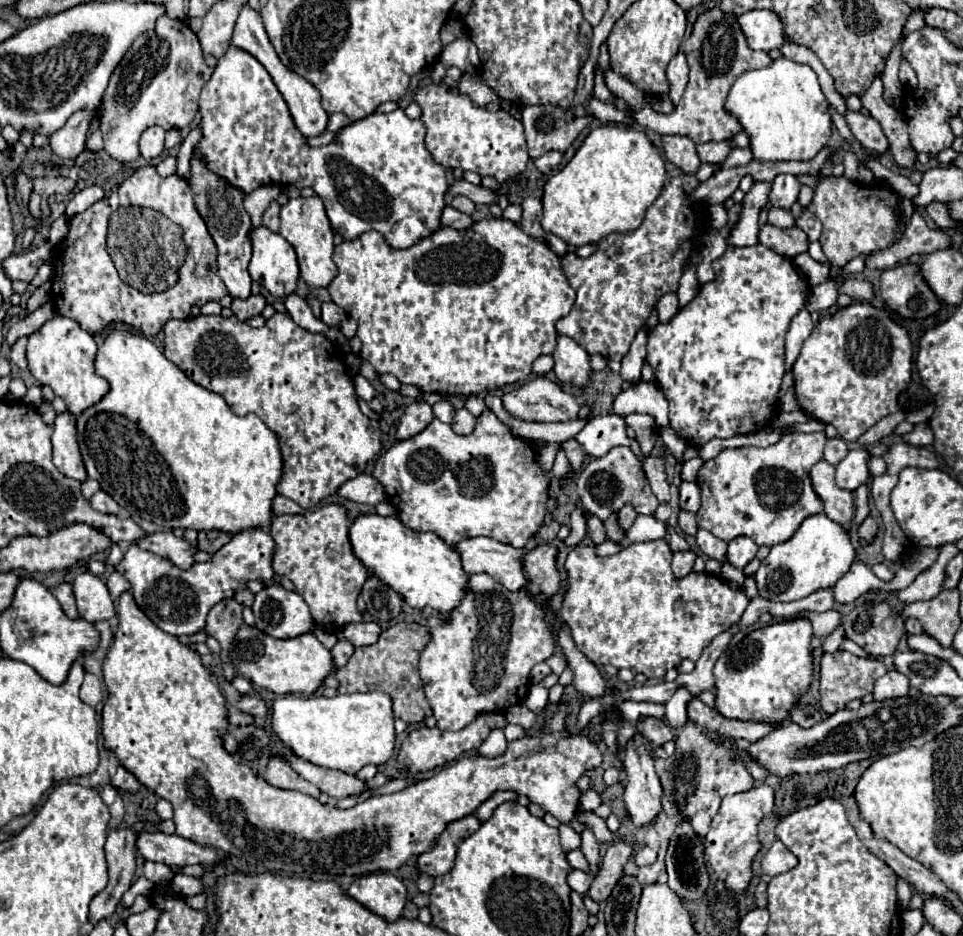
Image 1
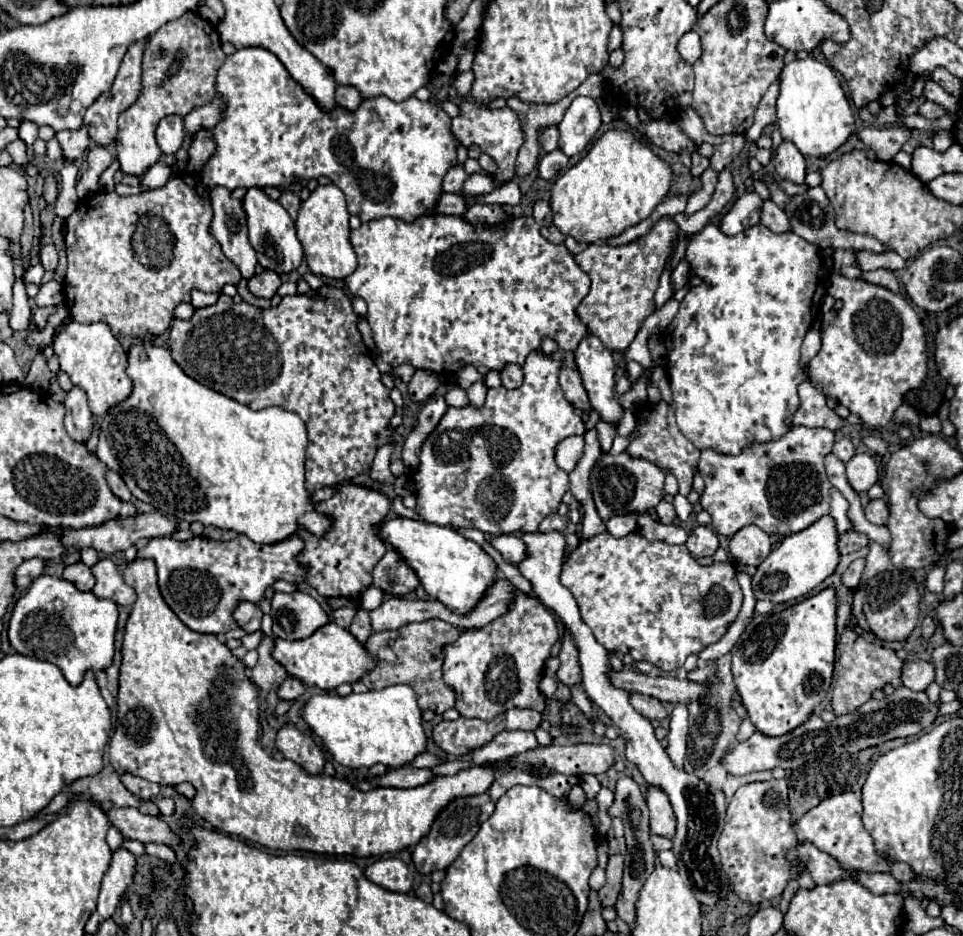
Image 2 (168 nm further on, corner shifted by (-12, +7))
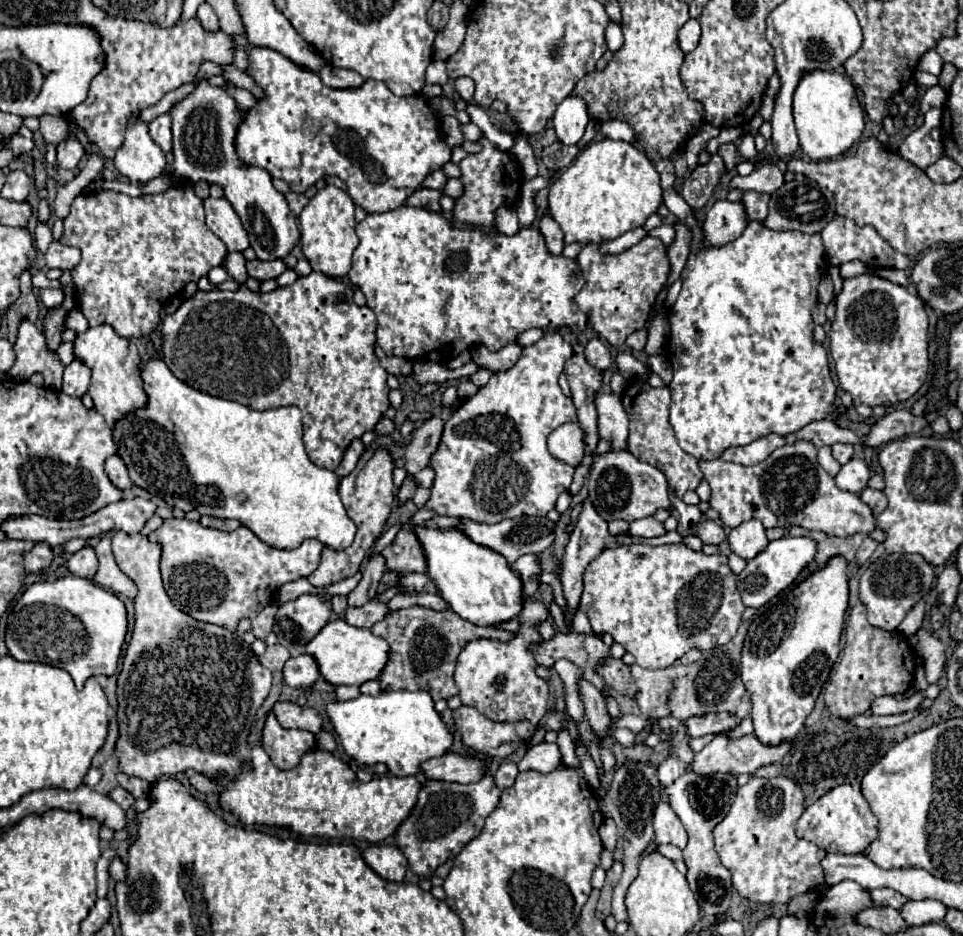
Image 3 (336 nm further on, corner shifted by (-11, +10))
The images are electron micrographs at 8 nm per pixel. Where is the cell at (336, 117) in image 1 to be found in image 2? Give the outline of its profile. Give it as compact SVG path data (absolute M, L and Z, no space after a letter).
M338 85L336 87L336 95L334 95L336 103L340 107L346 107L346 109L358 109L360 103L362 103L362 97L360 97L360 91L352 85Z

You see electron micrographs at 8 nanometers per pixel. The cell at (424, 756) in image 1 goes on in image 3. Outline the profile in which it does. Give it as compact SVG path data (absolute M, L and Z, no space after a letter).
M461 706L453 712L455 732L461 736L461 742L485 756L505 758L515 752L521 740L527 740L533 734L533 726L527 720L517 722L493 722L481 712L469 706Z

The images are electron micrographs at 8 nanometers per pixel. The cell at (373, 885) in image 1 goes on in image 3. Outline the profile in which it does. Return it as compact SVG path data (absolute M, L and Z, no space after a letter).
M385 844L369 846L363 852L363 858L369 864L369 868L375 874L379 874L383 880L403 882L405 872L407 872L407 858L401 854L399 848L385 846Z

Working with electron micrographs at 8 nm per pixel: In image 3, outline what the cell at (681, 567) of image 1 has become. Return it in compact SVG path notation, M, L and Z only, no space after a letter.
M705 520L697 526L697 536L703 544L721 544L725 540L725 530L713 520Z

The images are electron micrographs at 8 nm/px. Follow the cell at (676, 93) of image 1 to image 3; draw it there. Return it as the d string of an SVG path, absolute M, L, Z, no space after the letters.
M689 20L681 30L679 30L679 46L685 54L689 54L691 50L695 50L695 46L699 44L701 38L701 26L697 20Z

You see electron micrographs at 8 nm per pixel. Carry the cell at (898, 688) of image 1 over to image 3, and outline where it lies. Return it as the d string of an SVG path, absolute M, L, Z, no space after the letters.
M921 628L917 636L919 644L915 646L915 650L923 656L925 678L929 684L935 684L945 670L945 646L937 638L933 638L933 634L927 628Z

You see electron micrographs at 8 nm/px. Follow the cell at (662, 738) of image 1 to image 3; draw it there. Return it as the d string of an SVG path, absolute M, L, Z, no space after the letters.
M607 658L601 666L599 666L599 674L603 676L603 680L621 696L633 700L639 692L639 686L635 682L635 678L631 676L631 670L627 664L623 664L621 660L615 658Z

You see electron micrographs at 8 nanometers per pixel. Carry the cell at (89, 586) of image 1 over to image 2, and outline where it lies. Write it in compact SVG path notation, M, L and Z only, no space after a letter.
M108 557L100 559L92 567L92 573L96 577L96 585L92 591L98 597L108 597L108 599L116 601L118 605L132 605L136 601L136 591L124 583L122 573L112 559L108 559Z

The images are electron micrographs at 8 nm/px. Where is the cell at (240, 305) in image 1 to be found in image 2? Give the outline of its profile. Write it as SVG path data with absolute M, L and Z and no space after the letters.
M262 271L260 275L254 275L248 279L248 289L256 295L256 297L264 297L264 299L272 299L276 295L276 289L280 287L280 275L276 271Z

